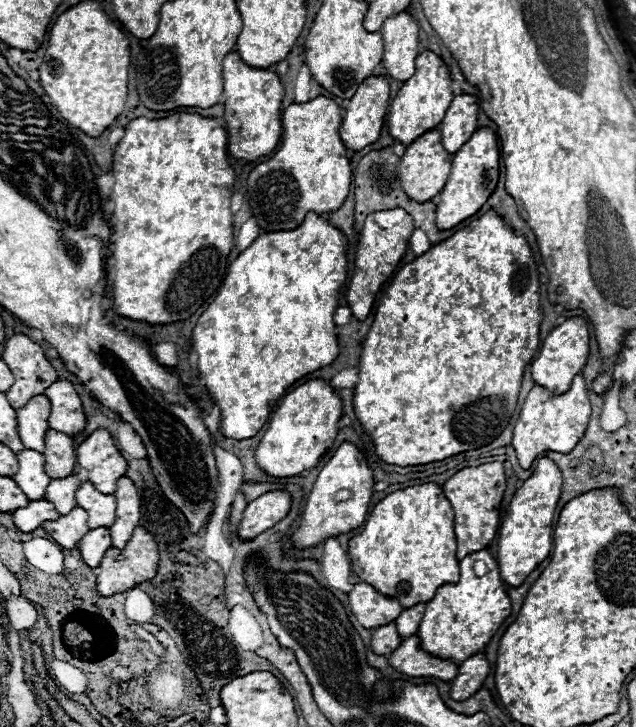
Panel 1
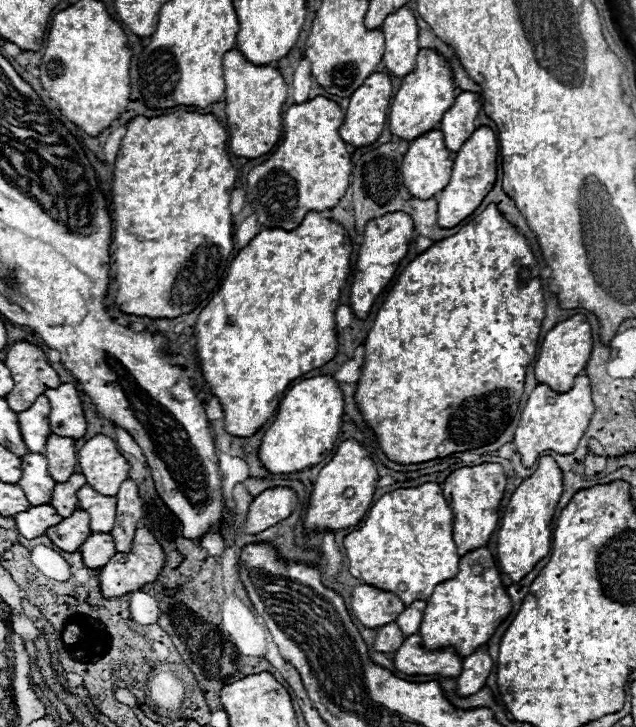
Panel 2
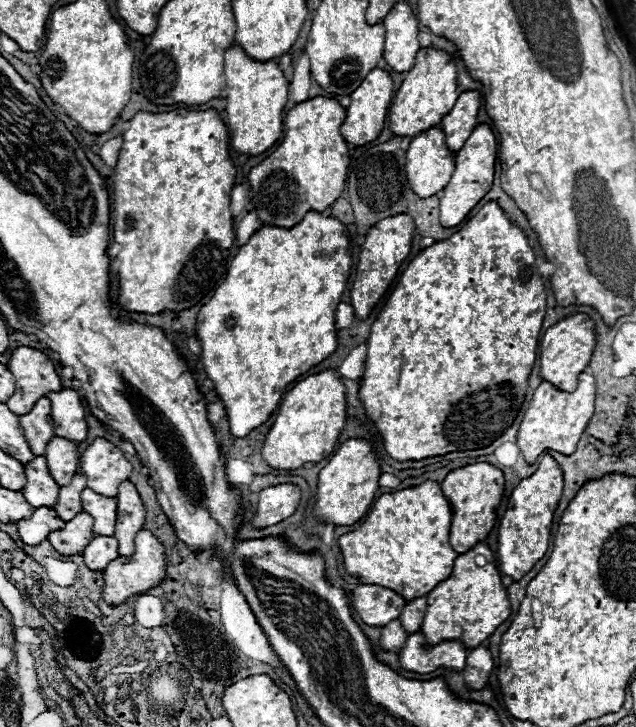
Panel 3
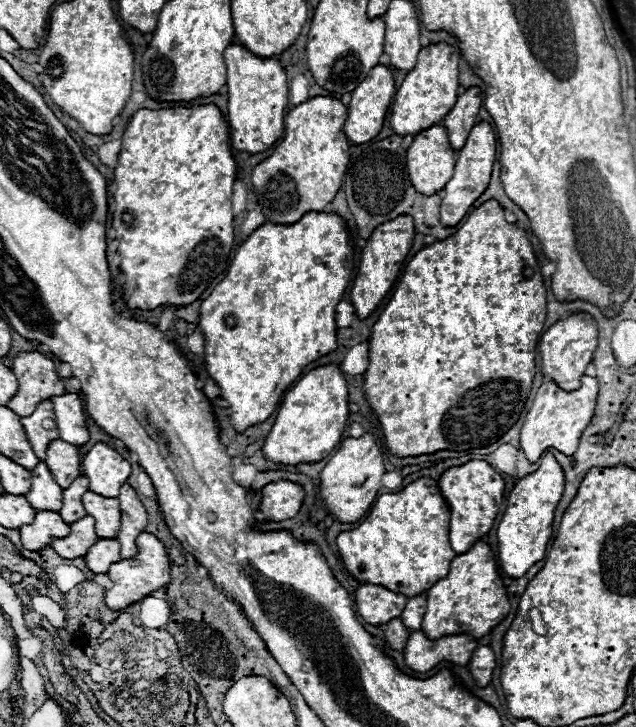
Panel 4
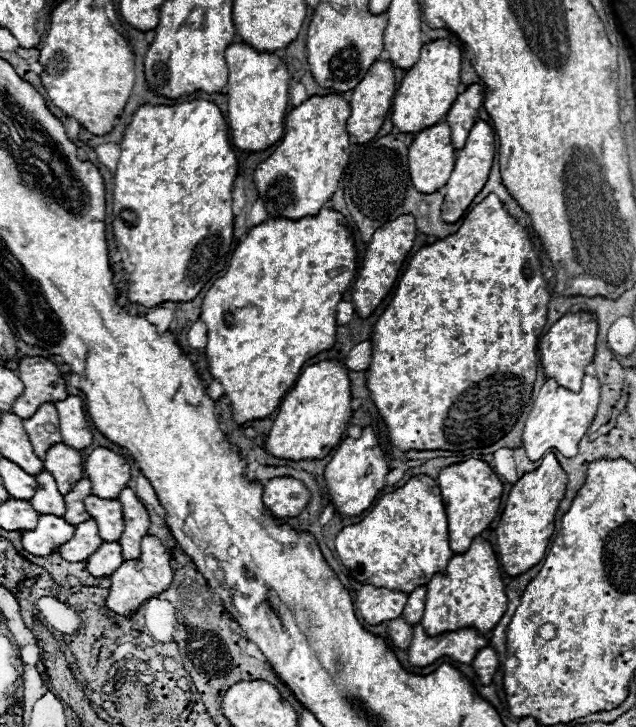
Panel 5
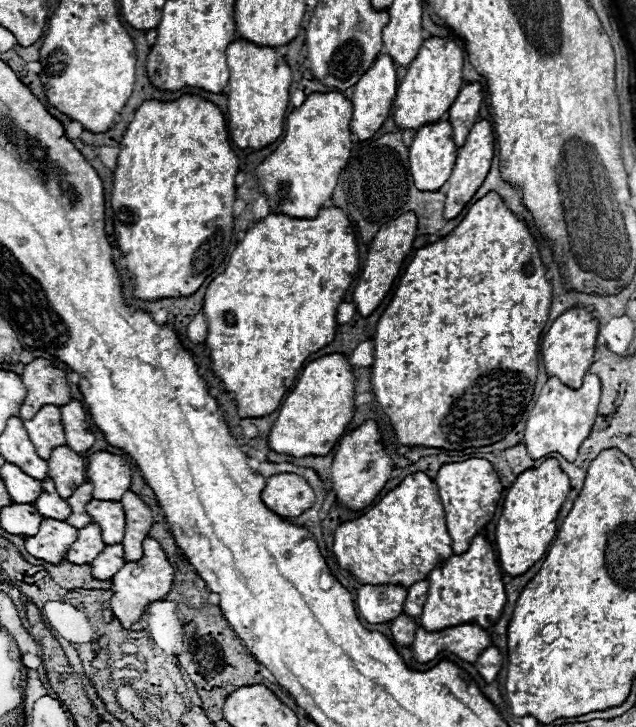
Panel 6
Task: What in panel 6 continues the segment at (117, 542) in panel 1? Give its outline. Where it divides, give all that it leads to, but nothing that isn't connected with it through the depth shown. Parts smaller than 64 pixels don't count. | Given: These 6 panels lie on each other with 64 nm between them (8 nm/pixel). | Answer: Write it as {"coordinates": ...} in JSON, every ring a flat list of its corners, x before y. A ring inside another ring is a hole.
{"coordinates":[[132,490,124,492,120,502,126,514,126,532,122,540,124,558,126,562,136,562,142,558,142,542,148,538,148,532,152,528,152,512,146,502]]}

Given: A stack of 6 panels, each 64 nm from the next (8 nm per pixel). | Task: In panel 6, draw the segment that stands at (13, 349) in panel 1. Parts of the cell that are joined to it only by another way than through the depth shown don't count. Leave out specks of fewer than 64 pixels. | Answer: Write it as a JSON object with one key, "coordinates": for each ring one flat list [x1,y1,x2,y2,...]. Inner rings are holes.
{"coordinates":[[34,358,30,364,26,364,20,378,28,390,20,406,22,420,30,420,44,404,62,406,70,400,66,372,58,370,44,358]]}

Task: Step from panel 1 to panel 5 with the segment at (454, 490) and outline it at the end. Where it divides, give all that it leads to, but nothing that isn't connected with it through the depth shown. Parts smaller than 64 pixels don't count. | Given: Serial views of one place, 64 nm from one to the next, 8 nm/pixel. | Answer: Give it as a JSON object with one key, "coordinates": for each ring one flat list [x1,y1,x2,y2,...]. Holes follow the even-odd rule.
{"coordinates":[[470,458,460,464,452,464,440,470,438,476,440,494,448,514,448,532,450,532,450,548,454,554,462,554,470,548,472,540,480,536,490,522,498,516,500,496,502,496,502,480,484,460]]}

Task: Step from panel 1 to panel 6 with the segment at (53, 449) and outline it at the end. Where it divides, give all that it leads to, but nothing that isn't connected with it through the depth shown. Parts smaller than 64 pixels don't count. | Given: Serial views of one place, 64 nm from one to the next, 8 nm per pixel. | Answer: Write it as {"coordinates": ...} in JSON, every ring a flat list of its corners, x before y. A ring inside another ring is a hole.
{"coordinates":[[68,446,54,448,48,458,48,474,60,496,68,498,86,480,84,458]]}

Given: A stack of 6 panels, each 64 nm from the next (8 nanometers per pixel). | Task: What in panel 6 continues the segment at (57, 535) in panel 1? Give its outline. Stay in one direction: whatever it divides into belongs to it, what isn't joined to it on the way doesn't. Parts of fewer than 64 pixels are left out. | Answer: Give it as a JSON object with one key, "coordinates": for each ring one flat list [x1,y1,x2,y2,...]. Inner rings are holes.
{"coordinates":[[90,522,88,526,78,530,78,538,68,548,64,558,72,564,90,564,102,550,104,550,102,530,96,522]]}

